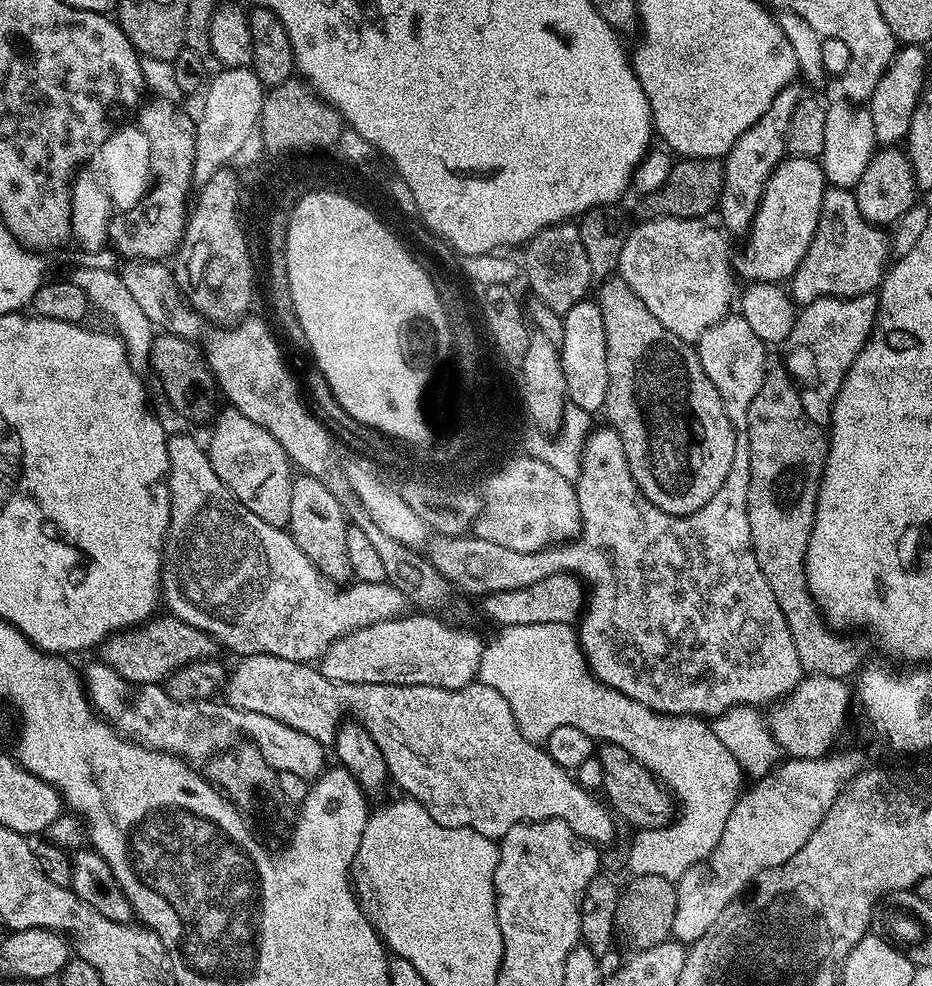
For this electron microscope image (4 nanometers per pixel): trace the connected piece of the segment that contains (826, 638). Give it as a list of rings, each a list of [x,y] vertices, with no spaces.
[[[772,366],[765,371],[762,386],[758,394],[754,394],[754,402],[750,402],[748,437],[748,517],[754,558],[758,558],[766,583],[774,590],[786,626],[790,626],[790,638],[794,638],[794,650],[798,650],[798,662],[802,662],[805,673],[844,680],[861,667],[860,658],[864,652],[854,641],[843,640],[840,637],[843,635],[825,620],[808,588],[804,569],[820,479],[828,457],[828,436],[821,425],[806,418],[800,390],[788,375],[787,367]]]

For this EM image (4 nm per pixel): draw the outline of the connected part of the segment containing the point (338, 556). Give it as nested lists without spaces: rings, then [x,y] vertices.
[[[300,474],[293,479],[287,531],[292,533],[298,550],[302,550],[306,558],[310,558],[310,562],[329,582],[348,582],[353,579],[350,558],[346,554],[348,527],[350,521],[344,514],[340,499],[330,494],[330,490],[326,490],[326,486],[318,482],[318,478]]]

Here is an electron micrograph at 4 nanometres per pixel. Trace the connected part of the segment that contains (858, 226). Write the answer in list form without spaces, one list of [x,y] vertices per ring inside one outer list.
[[[825,187],[822,198],[822,210],[818,218],[818,230],[814,230],[814,238],[810,242],[810,250],[806,250],[806,258],[798,266],[798,270],[790,278],[790,295],[797,305],[803,306],[818,298],[842,296],[849,300],[855,296],[867,296],[879,289],[889,267],[890,236],[879,224],[866,222],[862,218],[862,210],[858,210],[855,191],[851,188]]]

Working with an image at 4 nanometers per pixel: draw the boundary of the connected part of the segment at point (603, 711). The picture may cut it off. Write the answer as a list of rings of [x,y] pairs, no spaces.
[[[538,622],[534,626],[500,628],[497,636],[484,645],[484,656],[476,671],[479,683],[490,686],[510,702],[514,718],[527,740],[547,741],[558,726],[578,726],[593,741],[622,746],[642,766],[646,766],[672,793],[678,811],[674,818],[659,828],[642,828],[635,834],[628,848],[628,868],[632,876],[657,876],[673,882],[690,866],[705,860],[718,846],[726,818],[742,791],[742,773],[734,756],[714,734],[711,723],[698,716],[663,716],[660,712],[634,702],[626,694],[597,680],[588,668],[580,648],[578,632],[572,624]]]

